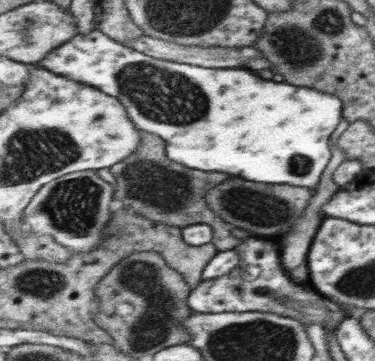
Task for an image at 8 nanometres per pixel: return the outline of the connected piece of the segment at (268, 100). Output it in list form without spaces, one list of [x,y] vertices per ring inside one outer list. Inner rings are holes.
[[[101,32],[77,33],[73,40],[65,42],[65,46],[55,49],[55,52],[37,64],[63,78],[95,86],[117,97],[140,131],[164,138],[167,142],[166,154],[175,162],[205,172],[247,176],[245,180],[253,182],[316,189],[325,162],[331,156],[327,144],[329,134],[341,120],[341,100],[337,96],[315,88],[299,88],[285,82],[263,80],[249,70],[201,68],[149,58],[148,54],[143,54],[133,46],[125,46],[111,38],[110,34]]]

